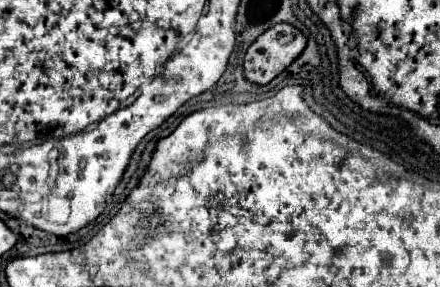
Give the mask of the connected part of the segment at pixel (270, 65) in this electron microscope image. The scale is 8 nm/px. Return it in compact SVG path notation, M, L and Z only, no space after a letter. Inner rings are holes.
M281 22L263 32L247 50L243 70L247 80L255 84L269 84L305 50L307 36L295 26Z

